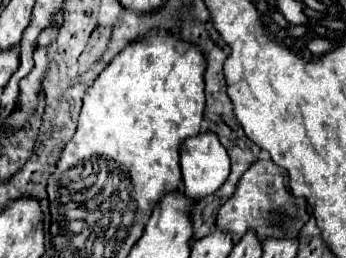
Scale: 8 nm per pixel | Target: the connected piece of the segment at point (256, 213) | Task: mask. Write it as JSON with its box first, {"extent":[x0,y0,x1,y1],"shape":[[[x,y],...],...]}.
{"extent":[216,160,308,242],"shape":[[[258,160],[256,164],[252,164],[252,168],[248,168],[248,172],[244,172],[234,196],[222,204],[216,218],[216,228],[226,230],[236,242],[248,230],[252,230],[260,240],[296,238],[308,218],[306,200],[294,198],[288,192],[288,176],[284,176],[284,170],[276,168],[272,160]]]}

